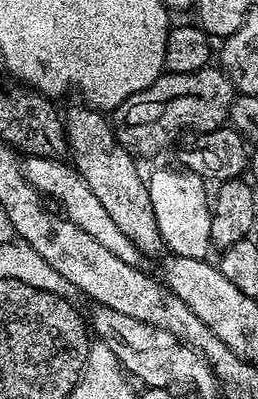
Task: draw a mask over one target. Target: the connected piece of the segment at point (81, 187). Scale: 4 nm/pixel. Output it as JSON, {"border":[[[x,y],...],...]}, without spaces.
{"border":[[[26,156],[21,159],[21,163],[22,174],[28,180],[28,184],[32,184],[32,188],[36,188],[39,194],[54,198],[58,202],[61,213],[80,228],[84,228],[84,232],[88,232],[88,236],[92,236],[92,240],[104,244],[104,248],[108,248],[108,252],[116,252],[116,257],[124,260],[124,264],[132,264],[137,267],[143,265],[142,251],[136,248],[136,244],[132,244],[132,240],[128,240],[128,236],[124,236],[124,232],[120,232],[120,228],[116,228],[116,223],[112,220],[112,216],[108,216],[104,204],[100,204],[100,200],[96,200],[92,188],[88,188],[86,181],[79,176],[78,171],[69,161],[61,158]]]}

